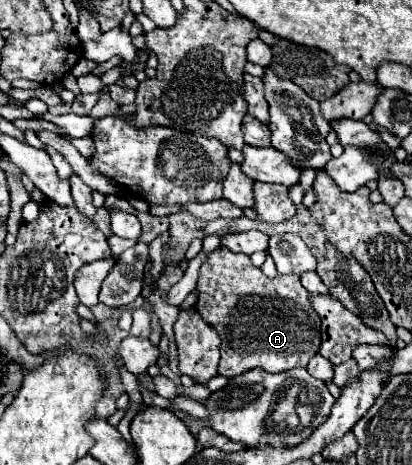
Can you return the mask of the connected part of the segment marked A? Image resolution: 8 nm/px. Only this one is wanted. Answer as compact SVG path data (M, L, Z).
M215 249L199 269L197 291L199 291L199 301L195 309L221 337L221 363L219 363L221 375L237 377L255 367L267 373L283 373L293 367L307 367L309 359L319 353L321 321L315 309L311 307L309 293L301 285L299 277L275 275L269 279L259 267L253 267L247 255L241 255L241 253L235 255L235 253L229 253L229 249L227 251Z

